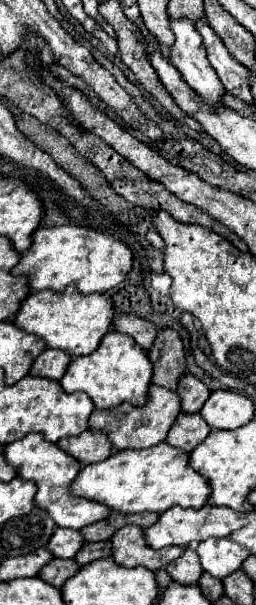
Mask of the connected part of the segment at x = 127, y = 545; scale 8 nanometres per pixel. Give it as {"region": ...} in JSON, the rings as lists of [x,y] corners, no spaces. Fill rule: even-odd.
{"region":[[[123,526],[119,532],[115,532],[115,538],[111,538],[111,556],[115,564],[119,566],[143,566],[147,570],[159,570],[165,568],[169,562],[181,556],[185,548],[171,546],[153,550],[143,540],[143,530],[139,526]]]}

